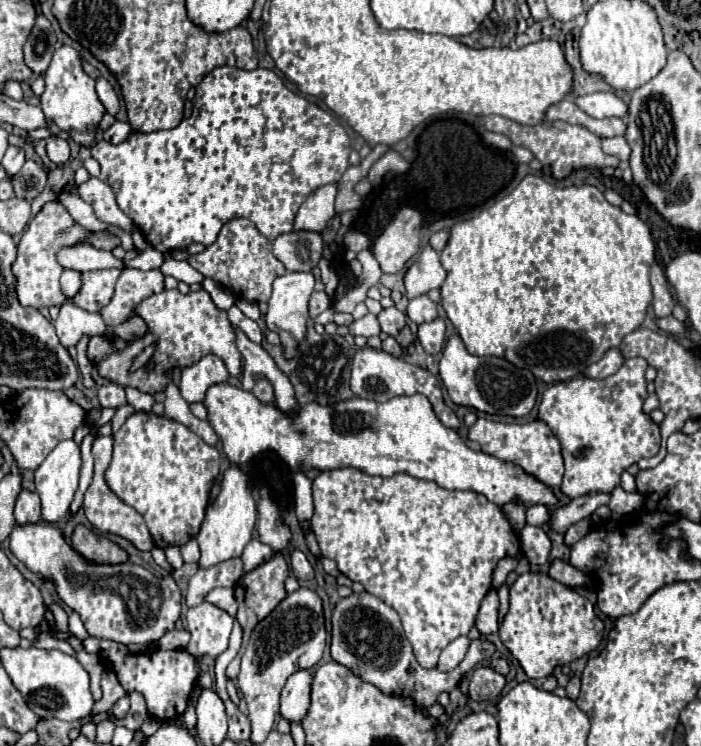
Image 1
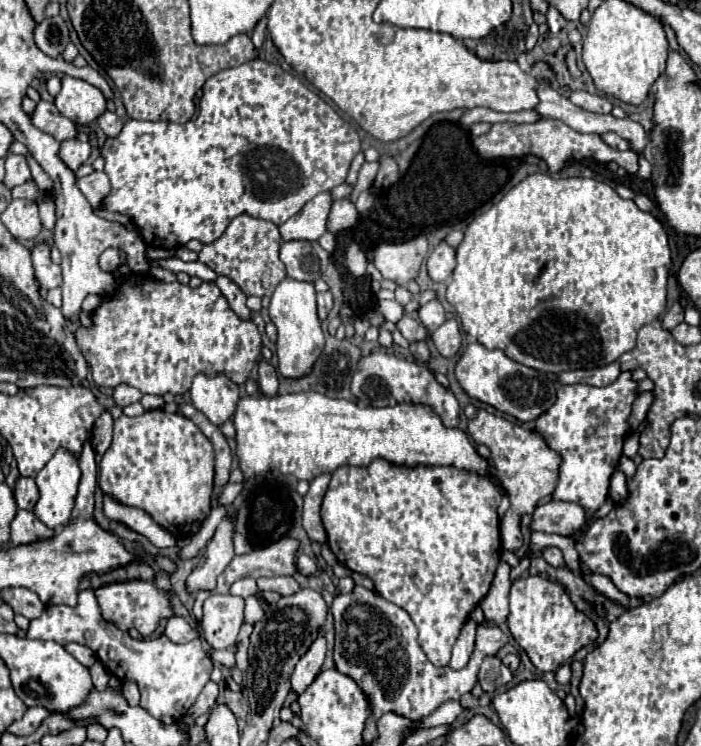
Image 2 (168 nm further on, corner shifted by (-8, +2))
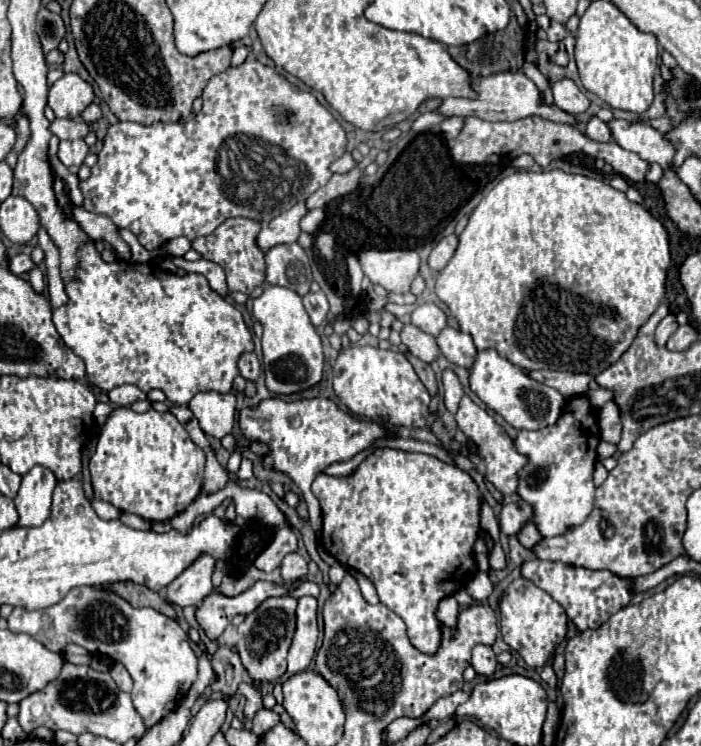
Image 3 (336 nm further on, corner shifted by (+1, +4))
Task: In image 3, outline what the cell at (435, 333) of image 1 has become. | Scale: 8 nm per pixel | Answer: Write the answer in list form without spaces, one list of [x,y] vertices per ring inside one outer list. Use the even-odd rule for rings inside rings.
[[[446,326],[436,336],[436,344],[440,348],[440,354],[446,360],[450,360],[452,364],[458,364],[458,366],[464,366],[464,368],[472,366],[472,360],[476,356],[476,346],[474,346],[474,342],[468,334]]]

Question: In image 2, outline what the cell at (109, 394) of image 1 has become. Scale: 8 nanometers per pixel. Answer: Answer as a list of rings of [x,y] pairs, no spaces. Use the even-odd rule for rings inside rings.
[[[119,384],[119,386],[115,388],[115,392],[113,392],[113,398],[115,398],[117,406],[121,406],[121,408],[125,408],[125,406],[129,406],[129,404],[133,404],[133,402],[139,402],[141,396],[143,396],[143,394],[141,394],[137,388],[127,386],[127,384]]]

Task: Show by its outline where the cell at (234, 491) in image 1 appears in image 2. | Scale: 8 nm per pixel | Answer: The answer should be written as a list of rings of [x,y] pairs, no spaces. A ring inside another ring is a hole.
[[[223,518],[223,522],[217,526],[205,554],[201,556],[199,564],[187,578],[187,592],[197,594],[201,590],[213,590],[217,576],[225,570],[225,566],[233,560],[233,530],[235,524],[231,518]]]

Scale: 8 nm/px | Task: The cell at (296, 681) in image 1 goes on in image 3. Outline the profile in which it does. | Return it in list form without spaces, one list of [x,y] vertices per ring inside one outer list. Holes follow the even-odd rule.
[[[302,596],[296,610],[296,634],[288,652],[288,674],[304,672],[316,654],[318,640],[318,602],[312,596]]]

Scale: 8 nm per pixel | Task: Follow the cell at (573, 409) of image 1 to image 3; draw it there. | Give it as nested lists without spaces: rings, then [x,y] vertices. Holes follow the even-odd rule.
[[[586,394],[572,396],[556,420],[556,424],[540,430],[520,430],[516,450],[526,454],[530,460],[520,470],[518,494],[532,506],[534,524],[544,538],[562,536],[570,528],[580,526],[594,504],[594,462],[598,460],[596,448],[600,444],[598,414]]]

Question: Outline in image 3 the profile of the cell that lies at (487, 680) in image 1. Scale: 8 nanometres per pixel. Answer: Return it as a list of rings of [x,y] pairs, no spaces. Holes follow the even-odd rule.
[[[474,646],[472,650],[472,668],[476,670],[478,676],[490,678],[496,672],[496,654],[492,652],[490,646]]]

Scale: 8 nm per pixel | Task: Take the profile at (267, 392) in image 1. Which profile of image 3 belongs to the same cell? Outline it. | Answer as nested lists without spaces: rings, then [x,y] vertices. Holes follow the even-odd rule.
[[[248,352],[248,354],[244,354],[244,356],[240,356],[240,360],[238,360],[238,370],[240,370],[240,374],[246,378],[246,380],[258,380],[260,378],[260,362],[258,362],[258,358],[256,358],[256,354],[254,352]]]

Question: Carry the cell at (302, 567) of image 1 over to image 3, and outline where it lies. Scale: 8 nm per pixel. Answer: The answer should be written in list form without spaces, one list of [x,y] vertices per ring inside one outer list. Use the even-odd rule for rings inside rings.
[[[294,552],[294,554],[288,554],[282,560],[280,570],[282,570],[282,578],[286,582],[296,582],[296,580],[302,580],[308,574],[308,564],[300,554]]]

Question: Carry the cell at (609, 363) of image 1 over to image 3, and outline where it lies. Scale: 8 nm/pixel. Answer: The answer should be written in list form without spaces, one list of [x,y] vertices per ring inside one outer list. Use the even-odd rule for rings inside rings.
[[[536,370],[530,376],[546,386],[556,388],[562,396],[572,396],[580,392],[588,392],[588,384],[594,380],[590,374],[572,374],[572,372],[558,372],[558,370]]]

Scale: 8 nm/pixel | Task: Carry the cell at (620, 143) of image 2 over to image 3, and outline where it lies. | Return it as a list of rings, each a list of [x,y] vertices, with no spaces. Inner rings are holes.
[[[594,116],[586,124],[586,136],[592,138],[592,140],[596,140],[596,142],[608,142],[610,140],[610,130],[608,130],[606,122],[602,122],[602,120],[598,120]]]

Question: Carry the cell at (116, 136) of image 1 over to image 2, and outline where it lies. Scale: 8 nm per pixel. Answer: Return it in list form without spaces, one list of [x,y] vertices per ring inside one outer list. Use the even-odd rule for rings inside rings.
[[[105,110],[105,112],[97,118],[97,122],[99,122],[99,128],[101,128],[107,136],[117,136],[117,134],[121,132],[121,128],[123,128],[123,122],[119,120],[119,116],[117,116],[115,112],[109,112],[109,110]]]

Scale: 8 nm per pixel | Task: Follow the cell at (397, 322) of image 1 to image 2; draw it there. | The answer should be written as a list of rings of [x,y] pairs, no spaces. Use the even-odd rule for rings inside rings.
[[[403,316],[401,322],[397,324],[399,332],[409,340],[409,342],[421,342],[421,340],[427,340],[429,332],[425,330],[423,324],[419,324],[415,318],[411,316]]]

